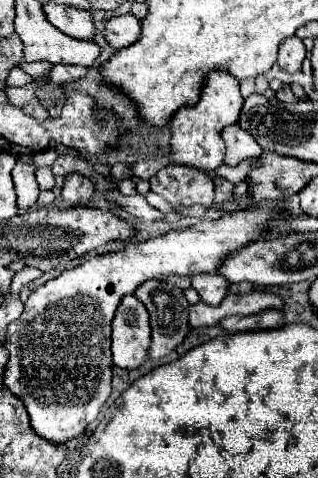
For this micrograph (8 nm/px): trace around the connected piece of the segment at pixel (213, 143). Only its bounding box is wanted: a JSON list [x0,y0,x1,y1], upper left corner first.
[171,70,243,170]

